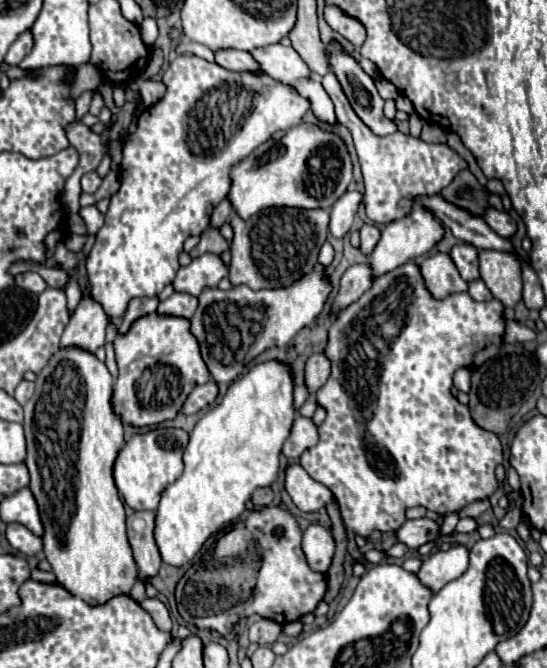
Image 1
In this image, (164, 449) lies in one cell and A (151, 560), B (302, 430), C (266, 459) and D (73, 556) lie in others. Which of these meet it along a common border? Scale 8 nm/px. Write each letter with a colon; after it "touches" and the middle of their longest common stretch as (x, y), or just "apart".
A: touches (144, 509)
B: apart
C: touches (180, 473)
D: touches (112, 475)

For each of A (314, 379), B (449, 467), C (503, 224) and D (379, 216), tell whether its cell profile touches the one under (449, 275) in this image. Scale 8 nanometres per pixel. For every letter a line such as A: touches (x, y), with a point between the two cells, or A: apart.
A: apart
B: touches (431, 294)
C: apart
D: apart

